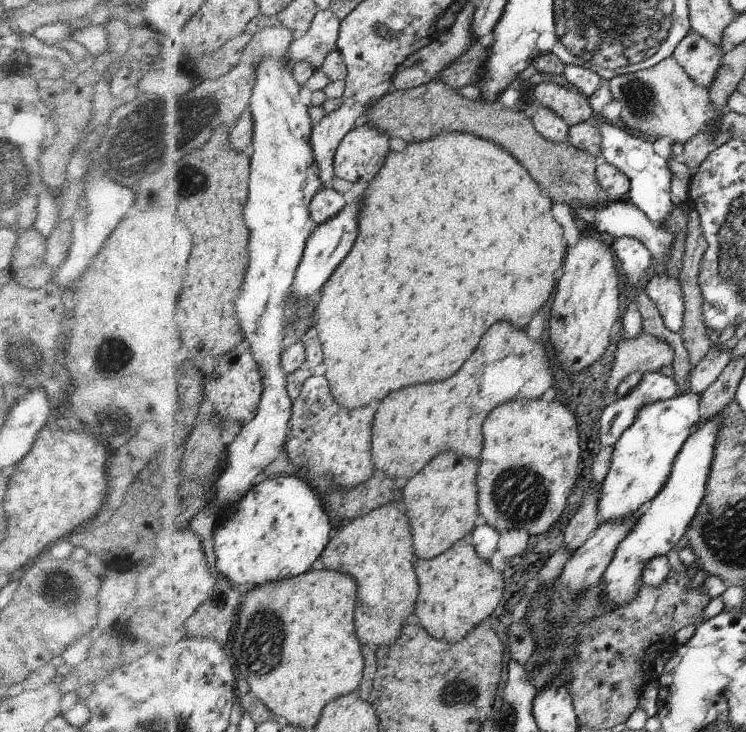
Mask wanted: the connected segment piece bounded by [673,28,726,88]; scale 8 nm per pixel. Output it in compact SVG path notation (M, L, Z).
M691 28L688 36L677 46L673 57L681 63L695 82L710 88L718 69L721 68L725 53L721 47Z

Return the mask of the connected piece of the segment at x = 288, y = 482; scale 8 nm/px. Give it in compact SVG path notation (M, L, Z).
M282 474L278 478L270 479L263 478L248 497L228 508L220 526L213 528L216 534L214 548L217 569L221 576L234 583L261 587L272 581L293 579L294 576L309 573L333 540L332 513L325 496L313 488L312 481L298 474Z

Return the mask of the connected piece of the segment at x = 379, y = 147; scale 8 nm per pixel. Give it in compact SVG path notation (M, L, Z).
M363 121L341 142L335 158L336 175L353 183L371 183L388 162L390 142L392 137L386 131Z

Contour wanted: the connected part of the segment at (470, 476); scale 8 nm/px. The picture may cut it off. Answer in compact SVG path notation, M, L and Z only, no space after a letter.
M452 452L434 457L403 490L403 505L407 508L414 531L414 550L420 560L436 558L461 541L476 526L480 504L477 474L480 462L456 456Z

